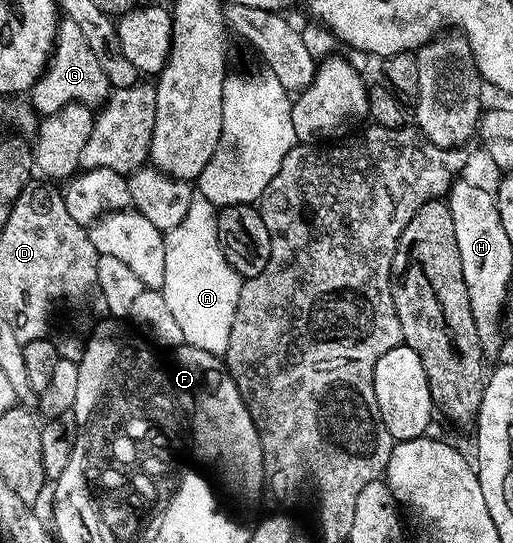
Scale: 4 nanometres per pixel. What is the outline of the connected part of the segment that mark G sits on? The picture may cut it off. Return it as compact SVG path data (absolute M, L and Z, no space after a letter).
M62 20L57 26L57 40L48 66L31 90L31 103L36 112L48 115L74 103L100 107L109 98L110 92L107 71L95 55L95 51L91 51L91 43L83 39L80 20Z

